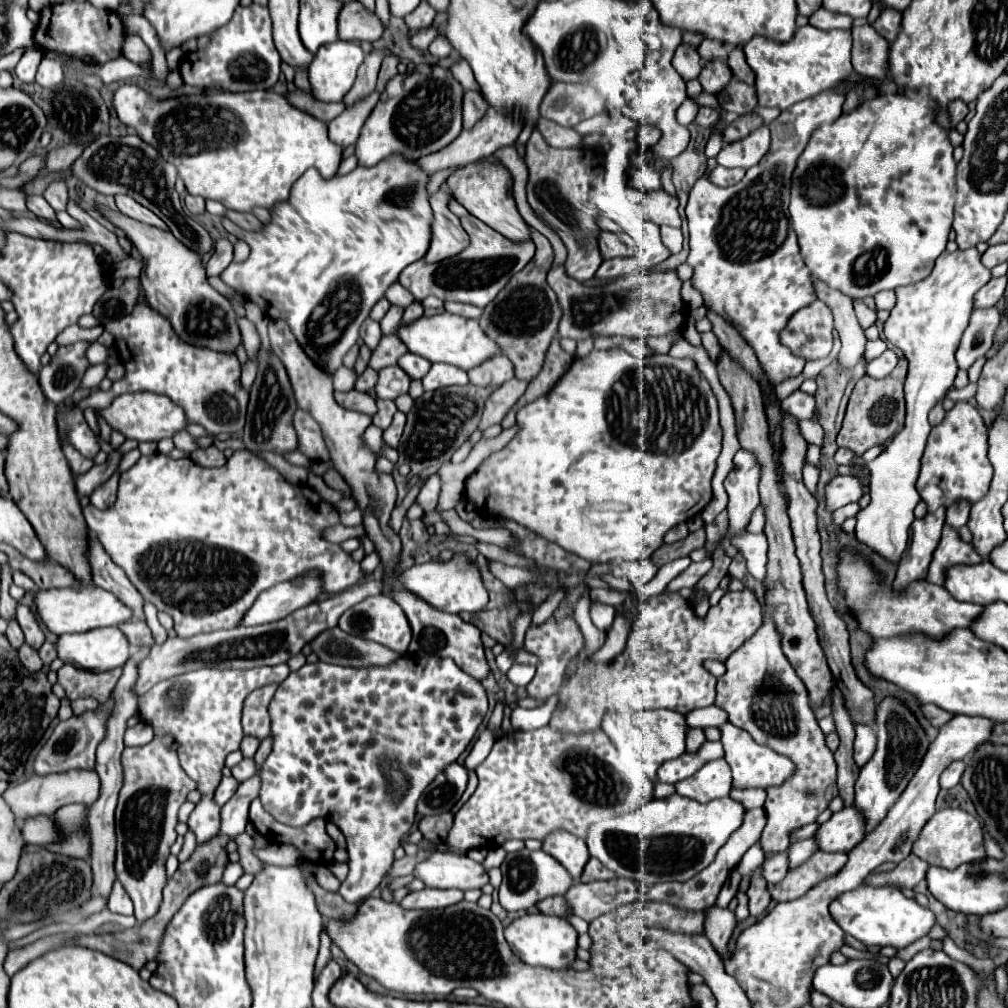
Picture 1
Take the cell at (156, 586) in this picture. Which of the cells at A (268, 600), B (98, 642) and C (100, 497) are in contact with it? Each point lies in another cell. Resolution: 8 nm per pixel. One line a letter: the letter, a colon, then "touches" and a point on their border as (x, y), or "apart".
A: touches (283, 582)
B: apart
C: touches (115, 498)

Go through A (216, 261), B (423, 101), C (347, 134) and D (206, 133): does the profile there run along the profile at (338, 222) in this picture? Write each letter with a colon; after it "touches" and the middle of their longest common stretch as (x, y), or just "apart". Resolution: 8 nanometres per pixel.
A: touches (225, 268)
B: touches (388, 157)
C: apart
D: touches (295, 182)

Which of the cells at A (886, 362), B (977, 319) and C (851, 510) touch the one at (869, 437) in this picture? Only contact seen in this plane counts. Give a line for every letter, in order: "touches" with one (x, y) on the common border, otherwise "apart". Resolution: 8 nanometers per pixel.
A: touches (888, 375)
B: apart
C: apart

